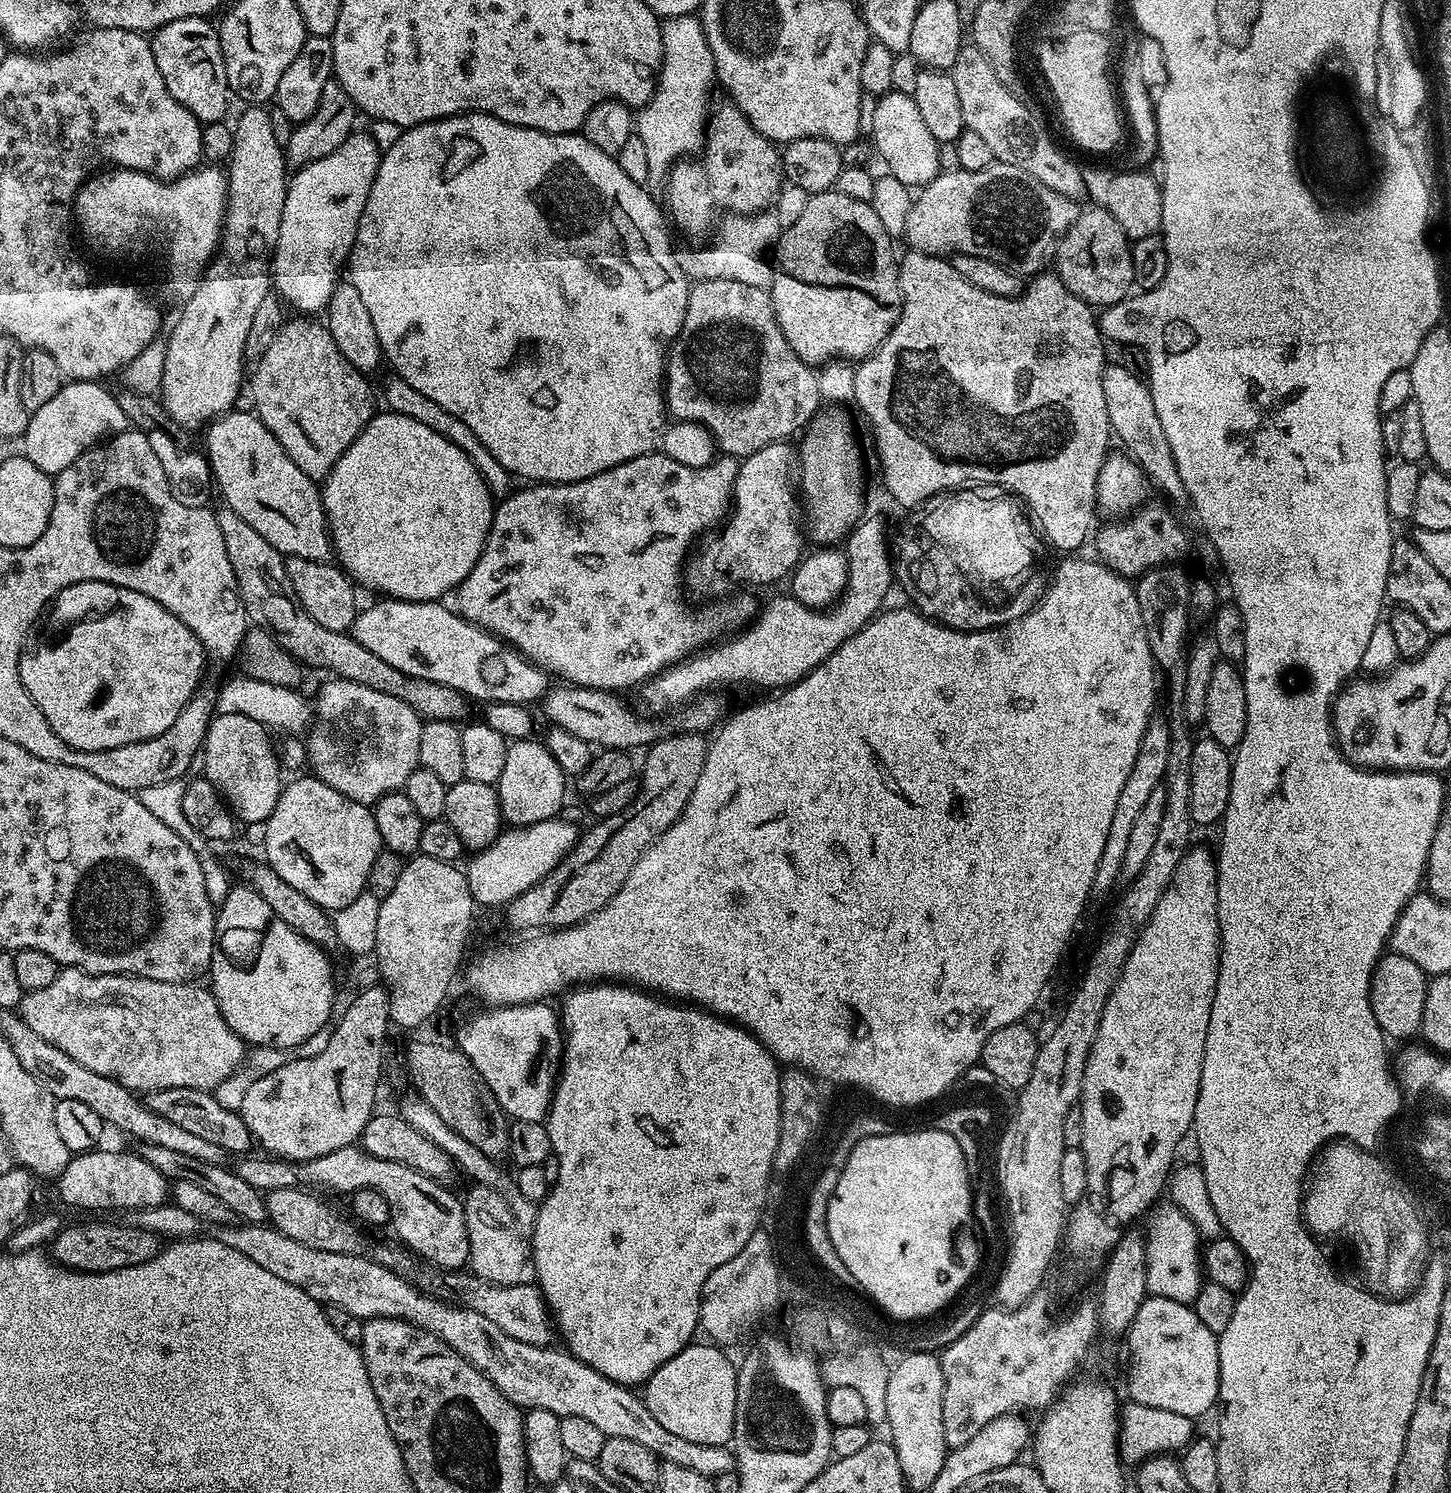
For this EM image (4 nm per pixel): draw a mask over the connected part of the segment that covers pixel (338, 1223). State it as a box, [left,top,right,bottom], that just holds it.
[263,1186,553,1348]

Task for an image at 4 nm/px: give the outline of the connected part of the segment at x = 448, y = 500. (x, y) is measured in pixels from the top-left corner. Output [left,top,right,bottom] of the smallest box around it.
[320,410,494,601]

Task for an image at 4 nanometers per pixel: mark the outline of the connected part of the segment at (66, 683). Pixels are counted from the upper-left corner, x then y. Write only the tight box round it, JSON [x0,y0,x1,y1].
[20,592,206,750]

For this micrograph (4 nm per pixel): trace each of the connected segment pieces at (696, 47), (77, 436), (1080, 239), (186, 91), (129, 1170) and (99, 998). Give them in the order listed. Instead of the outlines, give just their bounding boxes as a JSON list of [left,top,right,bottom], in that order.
[[634,15,717,182],[22,380,129,474],[1054,207,1133,309],[150,16,230,125],[55,1152,170,1214],[18,967,246,1094]]

